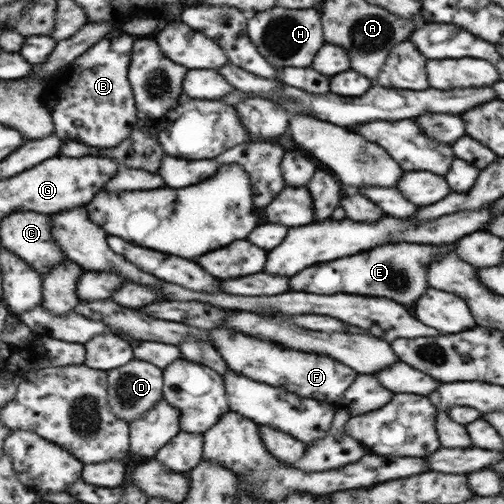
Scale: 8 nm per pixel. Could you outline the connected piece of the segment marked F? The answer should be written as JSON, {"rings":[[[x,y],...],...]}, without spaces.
{"rings":[[[214,328],[210,338],[214,342],[214,348],[218,348],[217,351],[226,360],[229,370],[270,386],[284,387],[288,392],[298,396],[318,399],[320,402],[335,404],[337,407],[340,407],[340,400],[346,388],[353,384],[359,374],[348,365],[330,360],[331,356],[292,350],[270,340],[260,340],[254,336],[230,332],[226,328]]]}

